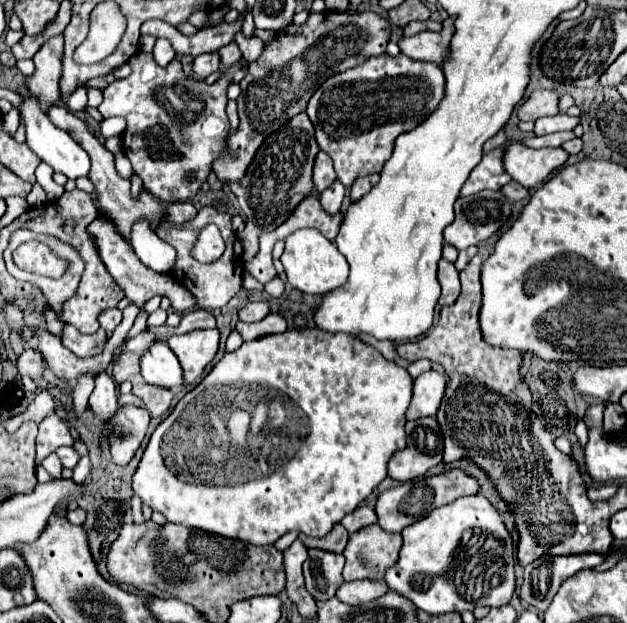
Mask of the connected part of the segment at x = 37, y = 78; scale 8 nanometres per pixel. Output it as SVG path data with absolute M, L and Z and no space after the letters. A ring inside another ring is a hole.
M60 34L56 38L50 38L32 58L36 64L36 72L28 78L28 90L40 100L44 112L48 112L48 106L60 102L60 94L50 94L50 92L58 92L63 54L64 42Z

